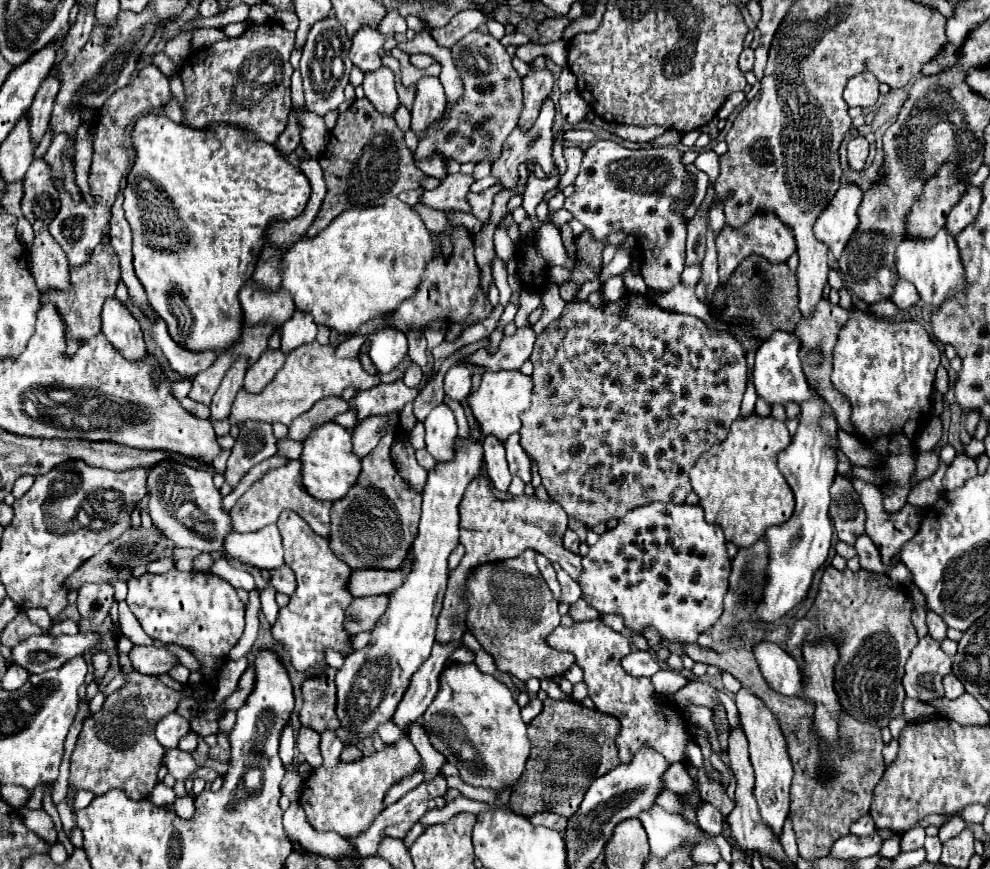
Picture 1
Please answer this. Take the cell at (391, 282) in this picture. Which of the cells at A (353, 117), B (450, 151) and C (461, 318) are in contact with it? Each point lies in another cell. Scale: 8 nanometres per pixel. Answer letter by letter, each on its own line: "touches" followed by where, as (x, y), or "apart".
A: touches (350, 209)
B: apart
C: touches (417, 285)

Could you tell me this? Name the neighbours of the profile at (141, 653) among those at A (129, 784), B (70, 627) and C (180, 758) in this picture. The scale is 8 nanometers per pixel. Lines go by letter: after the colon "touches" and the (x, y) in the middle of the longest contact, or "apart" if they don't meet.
A: touches (136, 671)
B: apart
C: apart

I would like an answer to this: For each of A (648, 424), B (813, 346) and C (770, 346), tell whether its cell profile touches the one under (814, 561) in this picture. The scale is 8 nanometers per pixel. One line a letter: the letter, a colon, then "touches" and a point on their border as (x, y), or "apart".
A: apart
B: touches (819, 393)
C: touches (810, 395)

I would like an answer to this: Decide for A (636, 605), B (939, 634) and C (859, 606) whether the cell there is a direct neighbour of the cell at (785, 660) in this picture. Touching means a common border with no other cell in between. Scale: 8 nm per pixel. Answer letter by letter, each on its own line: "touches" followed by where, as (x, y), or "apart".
A: apart
B: apart
C: touches (793, 656)

